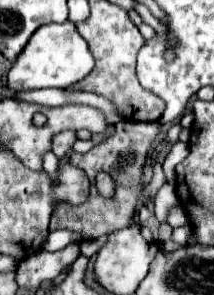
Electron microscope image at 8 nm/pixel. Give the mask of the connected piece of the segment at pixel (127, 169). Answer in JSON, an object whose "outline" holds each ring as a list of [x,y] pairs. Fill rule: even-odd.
{"outline":[[[122,121],[114,125],[114,133],[110,137],[106,137],[100,145],[94,145],[88,153],[72,153],[70,155],[70,163],[80,167],[92,187],[90,187],[90,197],[86,203],[82,203],[80,207],[56,207],[56,211],[52,213],[52,221],[50,221],[50,231],[58,231],[58,229],[68,229],[74,231],[82,237],[82,241],[90,241],[90,239],[98,239],[102,235],[108,235],[116,229],[128,227],[134,219],[134,213],[138,211],[138,201],[144,195],[144,181],[142,181],[142,169],[148,157],[148,149],[154,143],[154,139],[160,133],[160,123],[158,121]],[[100,171],[110,173],[110,177],[116,183],[114,189],[114,197],[102,197],[96,189],[96,175]]]}

